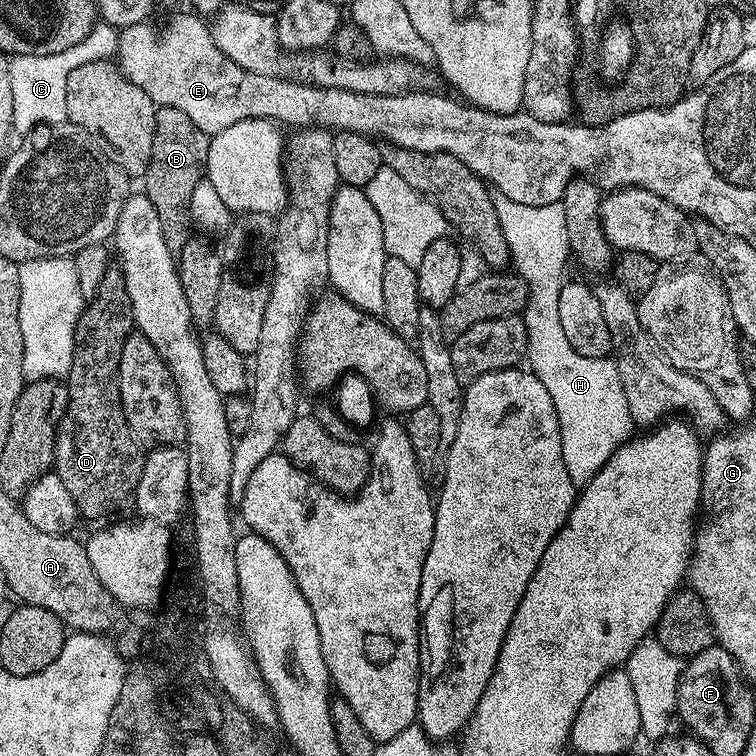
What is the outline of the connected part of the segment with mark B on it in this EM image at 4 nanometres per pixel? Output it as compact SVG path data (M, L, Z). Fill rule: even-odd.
M157 107L154 118L154 146L150 154L148 169L142 177L143 195L150 198L154 214L162 226L162 238L174 254L179 254L190 239L188 227L193 227L191 195L200 180L205 179L208 162L209 137L182 110Z

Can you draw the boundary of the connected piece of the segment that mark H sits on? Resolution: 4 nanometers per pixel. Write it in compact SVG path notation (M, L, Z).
M496 192L492 200L502 233L509 243L511 267L528 284L528 304L522 313L528 327L527 367L539 378L542 386L550 390L560 427L566 470L573 485L583 486L633 435L634 421L630 406L626 406L622 378L615 359L578 354L578 350L570 346L570 338L566 338L562 322L558 322L558 294L566 282L564 267L570 261L563 203L522 206L522 202L514 202L501 192Z

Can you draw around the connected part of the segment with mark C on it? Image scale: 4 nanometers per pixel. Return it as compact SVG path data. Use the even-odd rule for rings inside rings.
M108 26L93 27L91 34L82 38L78 46L62 50L58 54L45 56L13 56L8 65L10 91L14 94L13 129L20 134L28 134L41 126L60 126L68 119L66 114L66 78L70 70L86 66L86 62L108 60L113 55L117 33Z

